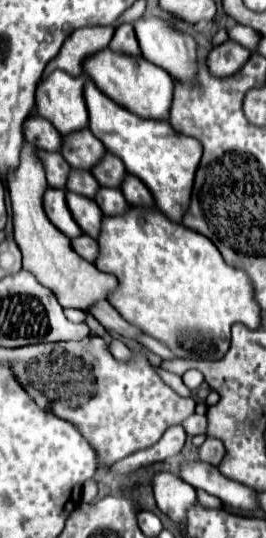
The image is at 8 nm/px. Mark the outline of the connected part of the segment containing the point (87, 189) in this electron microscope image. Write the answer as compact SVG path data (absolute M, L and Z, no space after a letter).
M72 171L70 179L68 179L68 191L84 195L88 199L94 199L94 195L98 193L100 183L92 177L90 171Z

